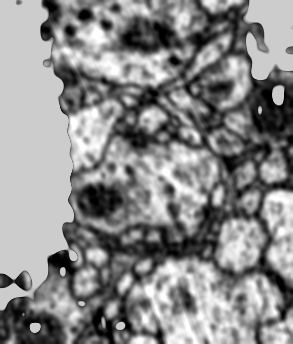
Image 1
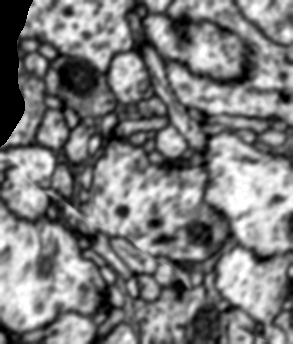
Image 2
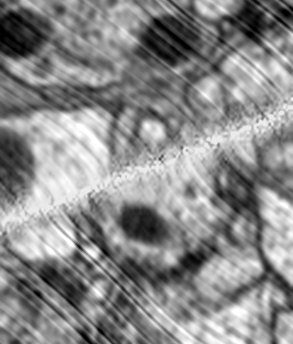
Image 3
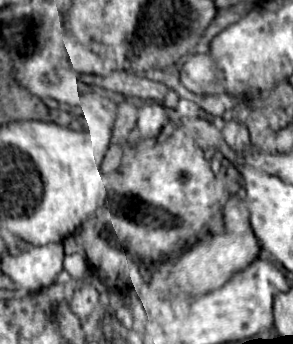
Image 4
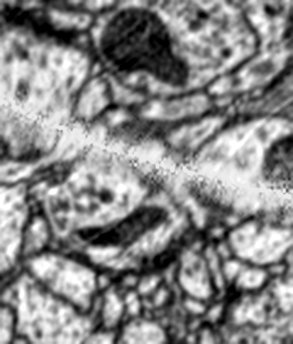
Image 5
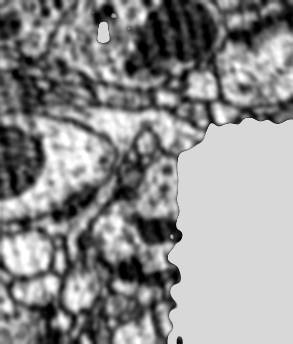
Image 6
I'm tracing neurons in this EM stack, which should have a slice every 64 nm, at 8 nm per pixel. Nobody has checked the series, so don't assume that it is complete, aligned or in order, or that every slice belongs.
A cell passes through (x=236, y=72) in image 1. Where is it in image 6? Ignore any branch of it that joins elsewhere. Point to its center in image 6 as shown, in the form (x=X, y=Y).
(x=200, y=85)

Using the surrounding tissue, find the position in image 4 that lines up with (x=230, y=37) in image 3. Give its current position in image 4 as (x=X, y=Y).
(x=227, y=11)

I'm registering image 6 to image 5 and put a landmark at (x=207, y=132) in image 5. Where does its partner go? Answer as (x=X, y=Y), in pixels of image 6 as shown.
(x=108, y=126)

